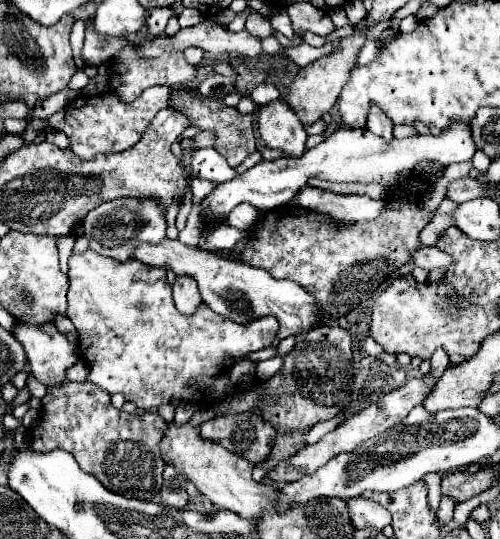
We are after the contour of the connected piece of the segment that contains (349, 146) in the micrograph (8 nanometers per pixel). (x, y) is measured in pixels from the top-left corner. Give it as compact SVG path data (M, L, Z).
M451 123L439 135L413 135L407 139L391 139L383 141L373 135L369 129L337 129L317 147L305 151L299 159L277 159L277 161L261 161L237 179L215 185L215 189L201 201L201 221L203 225L219 225L227 219L231 209L239 203L251 203L257 209L275 209L289 203L309 179L317 177L323 181L335 183L377 183L381 187L389 187L397 183L397 175L401 171L413 171L413 167L421 161L439 161L441 165L469 161L475 153L473 137L467 123Z

